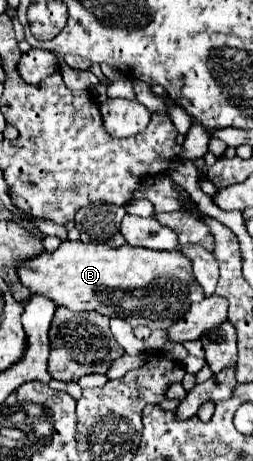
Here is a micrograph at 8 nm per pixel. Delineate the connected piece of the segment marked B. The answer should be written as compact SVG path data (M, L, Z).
M63 241L61 247L53 253L41 253L39 257L23 263L19 267L21 283L31 289L33 293L41 293L53 299L57 305L63 305L71 311L99 311L107 317L121 317L129 325L145 325L151 331L167 329L177 319L181 319L181 307L189 307L195 301L201 301L205 295L201 285L193 277L193 269L189 259L181 257L179 249L173 251L153 251L145 247L123 245L111 249L109 245L95 245L95 243L81 243L81 241Z

